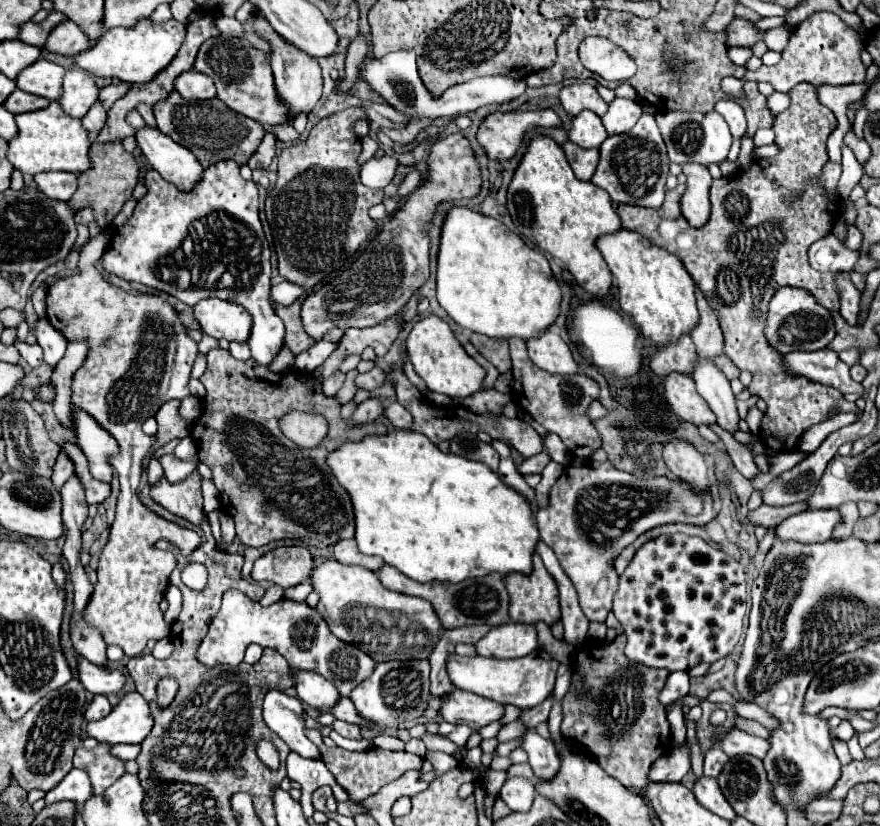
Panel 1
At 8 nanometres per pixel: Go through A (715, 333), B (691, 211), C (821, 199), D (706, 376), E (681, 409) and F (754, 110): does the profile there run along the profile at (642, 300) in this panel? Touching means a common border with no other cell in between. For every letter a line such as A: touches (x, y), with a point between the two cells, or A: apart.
A: touches (698, 312)
B: apart
C: touches (667, 250)
D: apart
E: apart
F: apart

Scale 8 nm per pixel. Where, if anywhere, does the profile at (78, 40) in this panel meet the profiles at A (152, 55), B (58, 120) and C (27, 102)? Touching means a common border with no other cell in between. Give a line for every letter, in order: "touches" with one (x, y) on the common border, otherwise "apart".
A: touches (82, 52)
B: apart
C: apart

